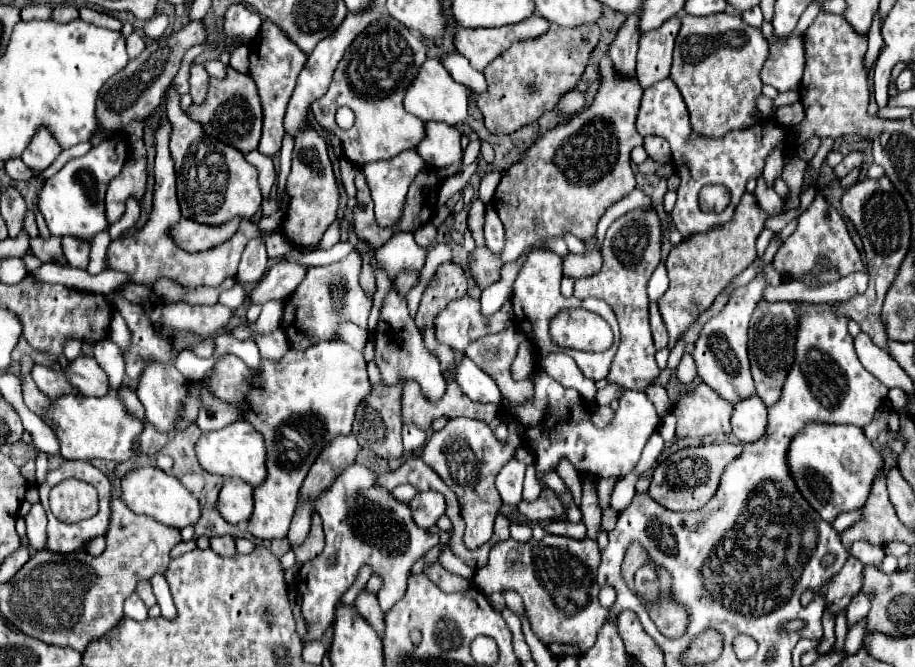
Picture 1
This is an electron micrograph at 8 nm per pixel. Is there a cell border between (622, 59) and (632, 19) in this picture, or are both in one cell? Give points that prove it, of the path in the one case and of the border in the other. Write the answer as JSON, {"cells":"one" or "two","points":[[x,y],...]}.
{"cells":"one","points":[[626,41]]}

